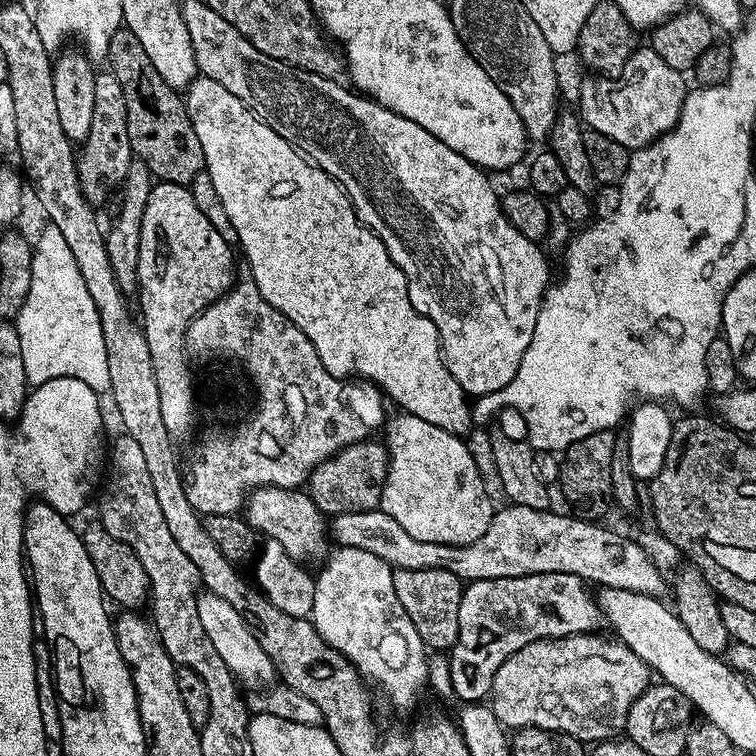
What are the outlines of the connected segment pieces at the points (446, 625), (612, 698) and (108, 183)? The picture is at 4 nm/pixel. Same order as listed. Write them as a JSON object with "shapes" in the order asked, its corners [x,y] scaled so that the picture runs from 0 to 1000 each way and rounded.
{"shapes":[[[[524,751],[519,763],[521,780],[526,780],[526,796],[532,796],[532,807],[542,812],[542,823],[548,823],[548,833],[553,833],[562,858],[597,858],[606,836],[606,802],[611,769],[589,751],[565,751],[563,754]]],[[[769,839],[708,847],[675,865],[675,870],[659,881],[659,892],[653,892],[651,903],[648,935],[659,955],[672,966],[721,963],[729,968],[747,968],[769,981],[799,981],[813,975],[827,962],[835,931],[858,910],[860,885],[821,847],[803,847],[794,840]]],[[[147,93],[128,94],[124,108],[124,161],[119,161],[119,177],[104,192],[101,208],[107,251],[120,271],[132,272],[148,253],[152,255],[163,245],[176,210],[161,108],[156,108]]]]}

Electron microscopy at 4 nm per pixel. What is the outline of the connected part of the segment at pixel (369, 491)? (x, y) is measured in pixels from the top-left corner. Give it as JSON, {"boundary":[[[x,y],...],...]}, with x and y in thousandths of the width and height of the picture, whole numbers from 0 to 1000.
{"boundary":[[[485,579],[459,587],[414,620],[405,636],[405,646],[425,679],[483,677],[491,672],[501,673],[508,634],[513,626],[513,595],[504,583],[501,587],[495,581]]]}

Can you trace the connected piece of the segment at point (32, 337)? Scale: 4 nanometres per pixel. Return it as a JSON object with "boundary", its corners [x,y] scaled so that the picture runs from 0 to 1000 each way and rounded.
{"boundary":[[[61,299],[54,304],[53,313],[45,317],[40,384],[34,389],[34,399],[19,421],[19,427],[24,437],[24,447],[29,452],[29,480],[34,483],[34,500],[38,509],[60,508],[71,500],[97,497],[114,505],[114,511],[119,511],[119,516],[124,516],[128,521],[146,513],[140,455],[136,452],[131,413],[126,407],[124,394],[119,392],[114,373],[110,372],[108,362],[104,360],[98,336],[87,323],[87,316],[82,312],[81,306],[70,299]]]}

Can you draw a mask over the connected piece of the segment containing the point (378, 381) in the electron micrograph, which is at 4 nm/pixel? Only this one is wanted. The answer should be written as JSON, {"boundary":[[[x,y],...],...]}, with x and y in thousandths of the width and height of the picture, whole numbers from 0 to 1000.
{"boundary":[[[269,98],[261,99],[246,118],[246,136],[249,155],[257,167],[257,177],[262,177],[262,188],[267,188],[271,224],[283,241],[283,251],[288,251],[288,262],[294,262],[294,272],[312,306],[312,317],[323,327],[323,333],[328,337],[328,354],[333,358],[329,360],[331,368],[341,378],[347,394],[352,399],[357,399],[357,405],[368,409],[384,426],[389,426],[405,442],[405,447],[410,447],[410,452],[415,455],[415,462],[430,481],[431,489],[439,492],[440,497],[454,500],[472,495],[480,501],[492,504],[497,512],[505,516],[507,522],[515,530],[516,528],[525,529],[534,538],[530,541],[538,549],[558,553],[591,571],[599,571],[602,577],[618,578],[619,565],[626,565],[627,561],[622,529],[614,512],[601,500],[601,495],[595,495],[593,483],[587,480],[587,467],[582,463],[579,437],[574,431],[574,426],[569,426],[569,421],[563,421],[557,413],[548,410],[540,393],[540,374],[532,357],[519,345],[513,328],[497,313],[497,308],[476,292],[470,275],[466,274],[466,266],[455,255],[455,250],[438,233],[433,233],[427,225],[403,210],[398,202],[392,200],[389,192],[378,188],[378,183],[373,183],[373,177],[362,173],[351,159],[344,157],[333,144],[327,143],[313,127],[304,124],[304,119],[299,119],[299,114],[294,114],[294,108],[283,108],[283,103]]]}

